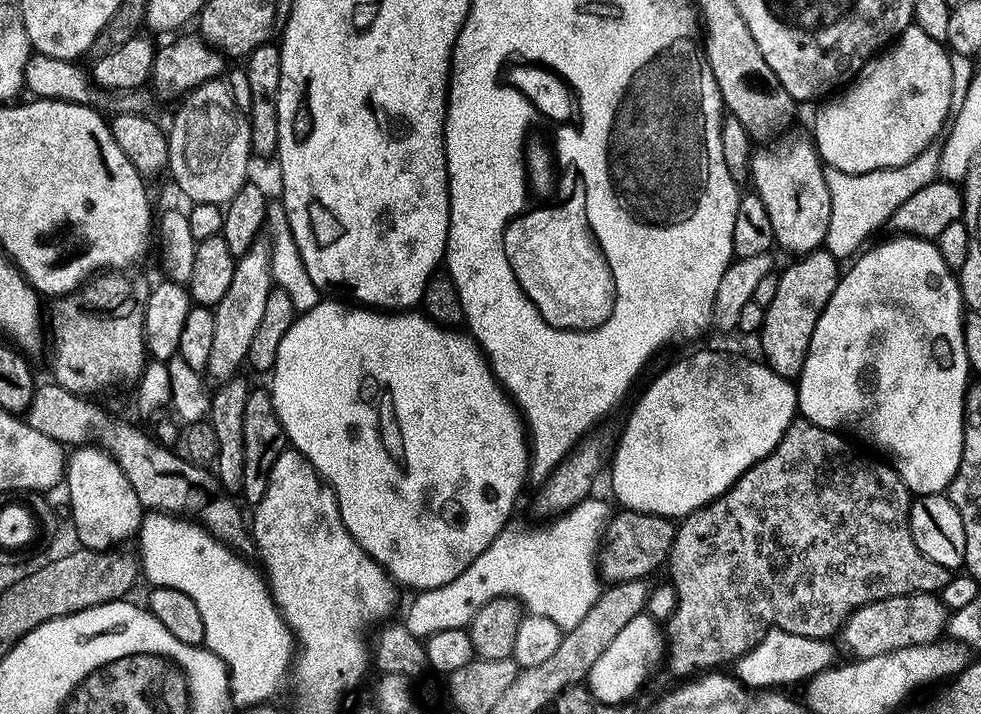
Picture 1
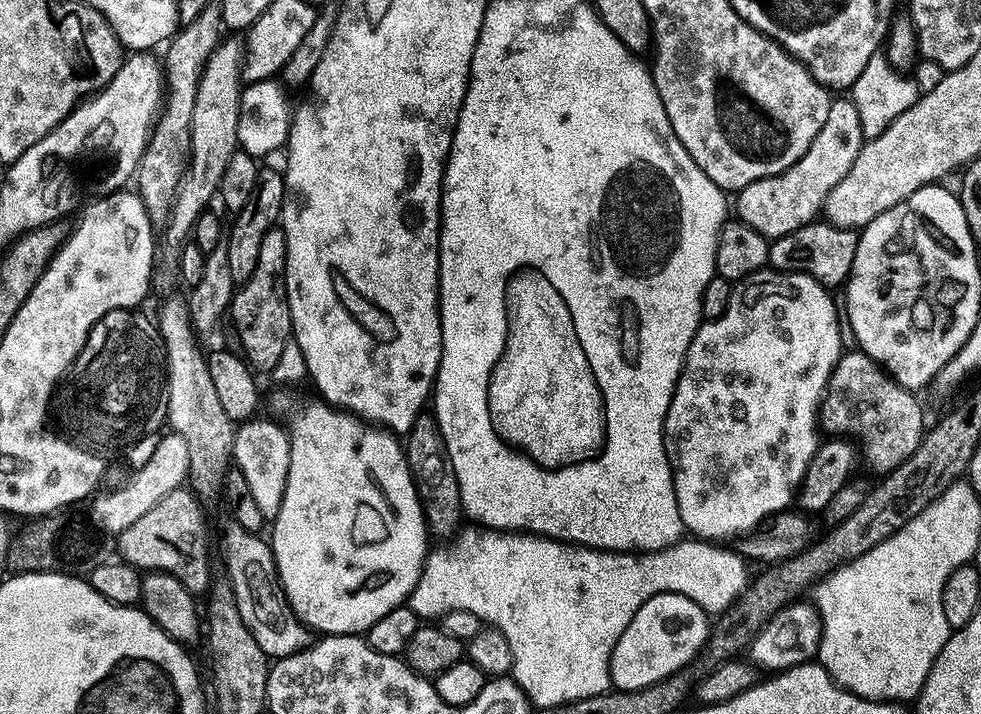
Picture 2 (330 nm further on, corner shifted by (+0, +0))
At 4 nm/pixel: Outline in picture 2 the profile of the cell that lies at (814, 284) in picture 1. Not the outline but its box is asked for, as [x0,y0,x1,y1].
[768,222,859,290]

